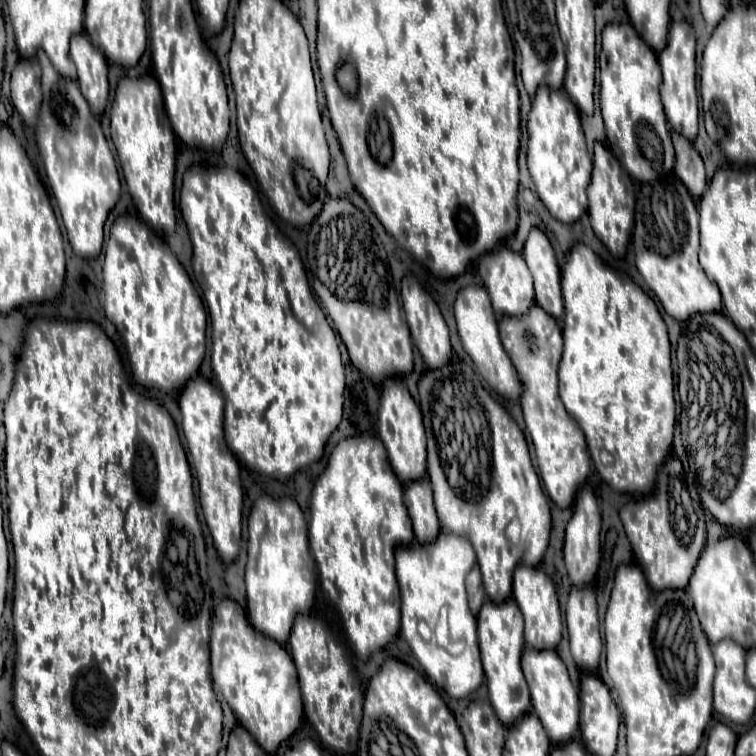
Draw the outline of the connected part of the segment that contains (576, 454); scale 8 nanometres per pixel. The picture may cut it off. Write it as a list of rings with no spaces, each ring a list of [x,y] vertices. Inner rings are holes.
[[[532,304],[524,316],[502,316],[500,338],[504,350],[514,362],[514,368],[524,384],[524,396],[520,398],[524,422],[532,436],[536,450],[538,470],[546,484],[548,496],[560,508],[568,508],[574,502],[578,488],[586,482],[590,472],[590,456],[580,426],[566,412],[558,396],[558,362],[562,356],[562,330],[558,322],[548,316],[538,304]]]

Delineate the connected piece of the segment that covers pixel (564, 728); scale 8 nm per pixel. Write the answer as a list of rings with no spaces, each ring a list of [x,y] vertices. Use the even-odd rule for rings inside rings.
[[[528,648],[522,654],[522,670],[530,686],[532,694],[532,708],[534,714],[542,720],[550,740],[554,744],[568,742],[572,738],[580,736],[580,726],[578,726],[578,714],[580,714],[580,704],[578,704],[578,688],[570,682],[568,670],[556,650],[548,652],[536,652],[536,648]]]

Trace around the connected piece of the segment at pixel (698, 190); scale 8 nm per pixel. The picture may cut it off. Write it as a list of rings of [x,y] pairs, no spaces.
[[[672,132],[672,142],[676,148],[674,172],[686,184],[694,200],[698,200],[706,188],[706,170],[702,156],[696,152],[692,142],[684,140],[684,136],[680,136],[678,132]]]

